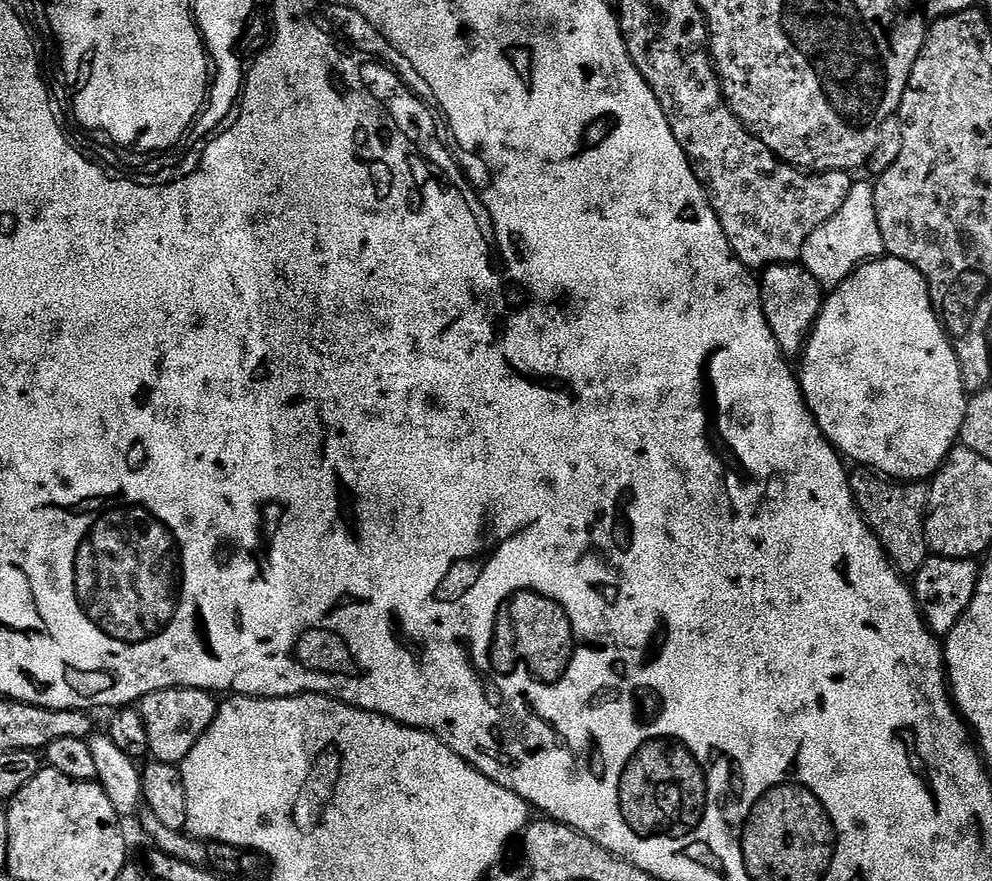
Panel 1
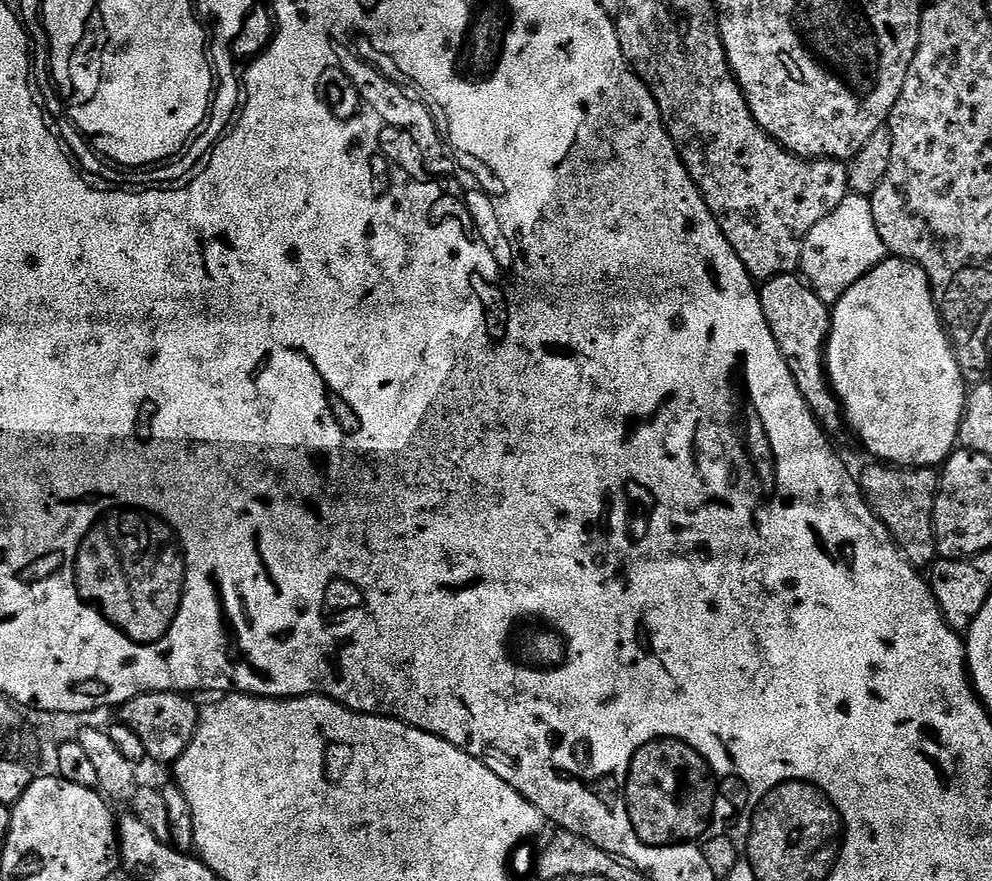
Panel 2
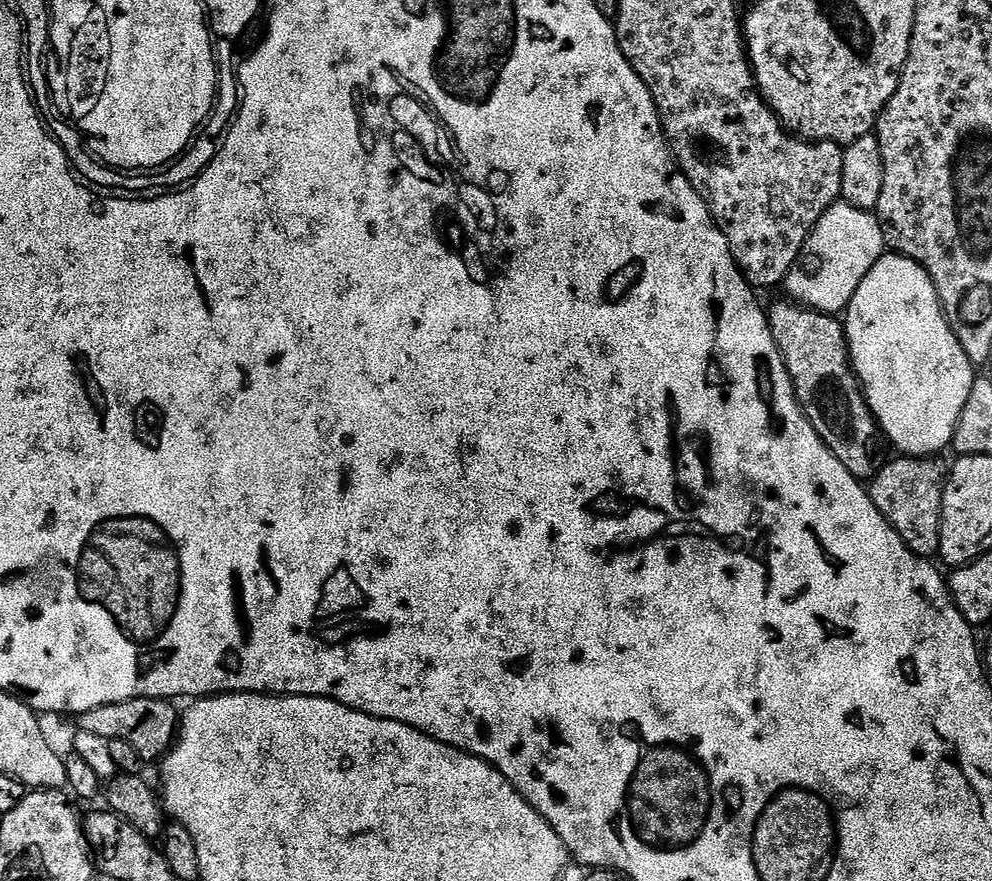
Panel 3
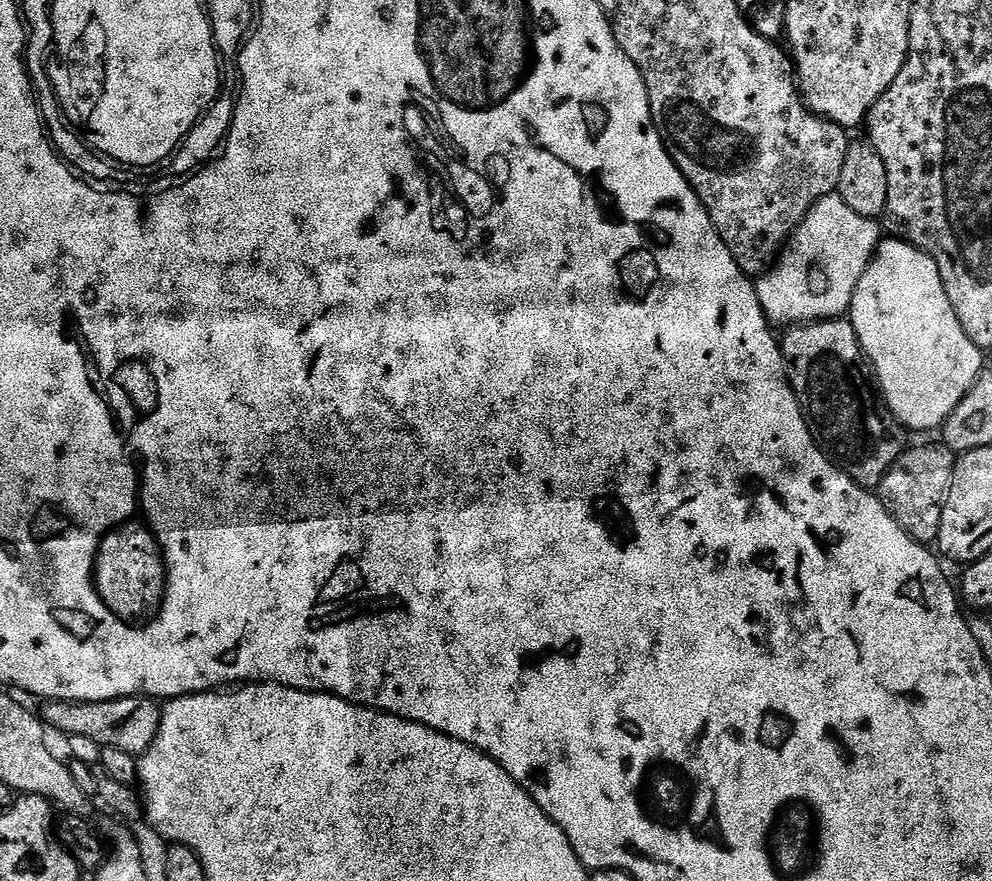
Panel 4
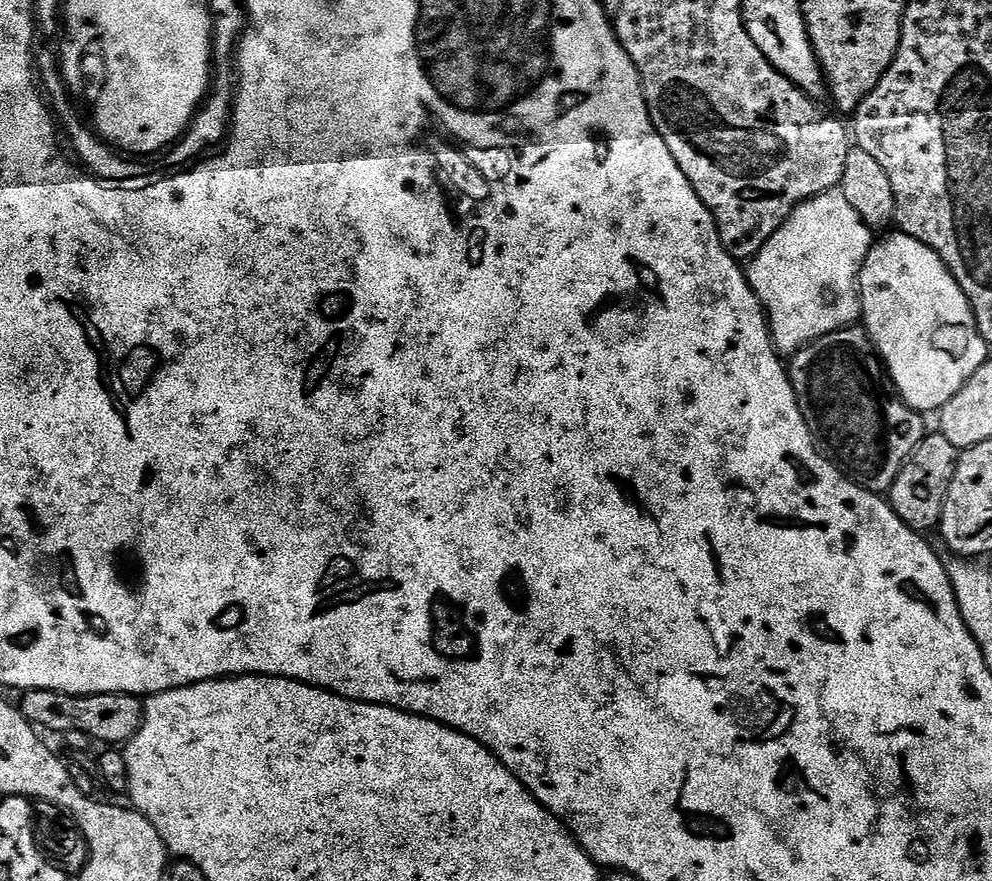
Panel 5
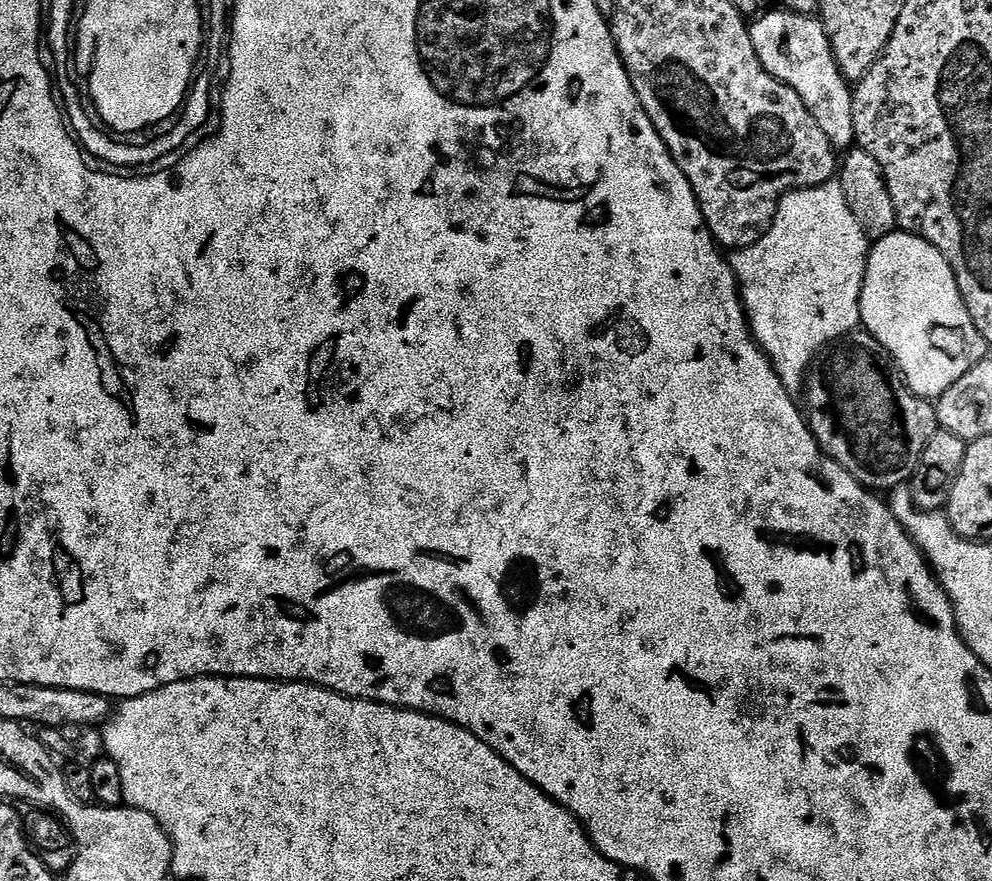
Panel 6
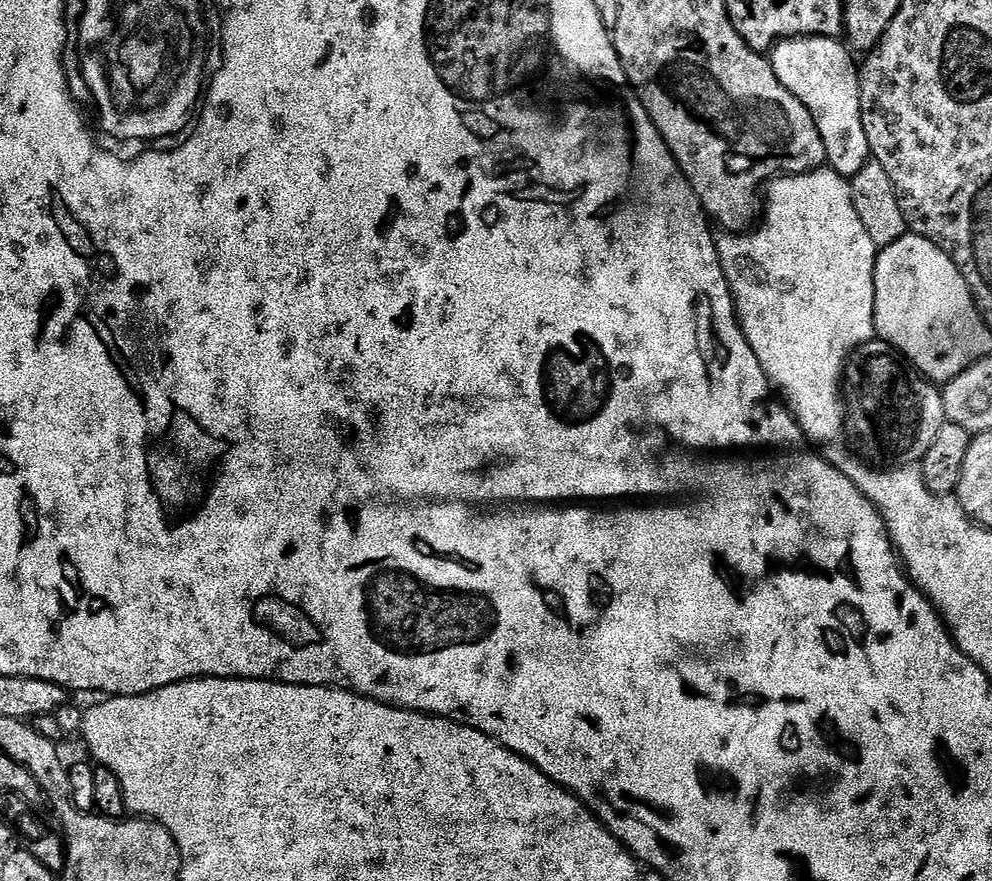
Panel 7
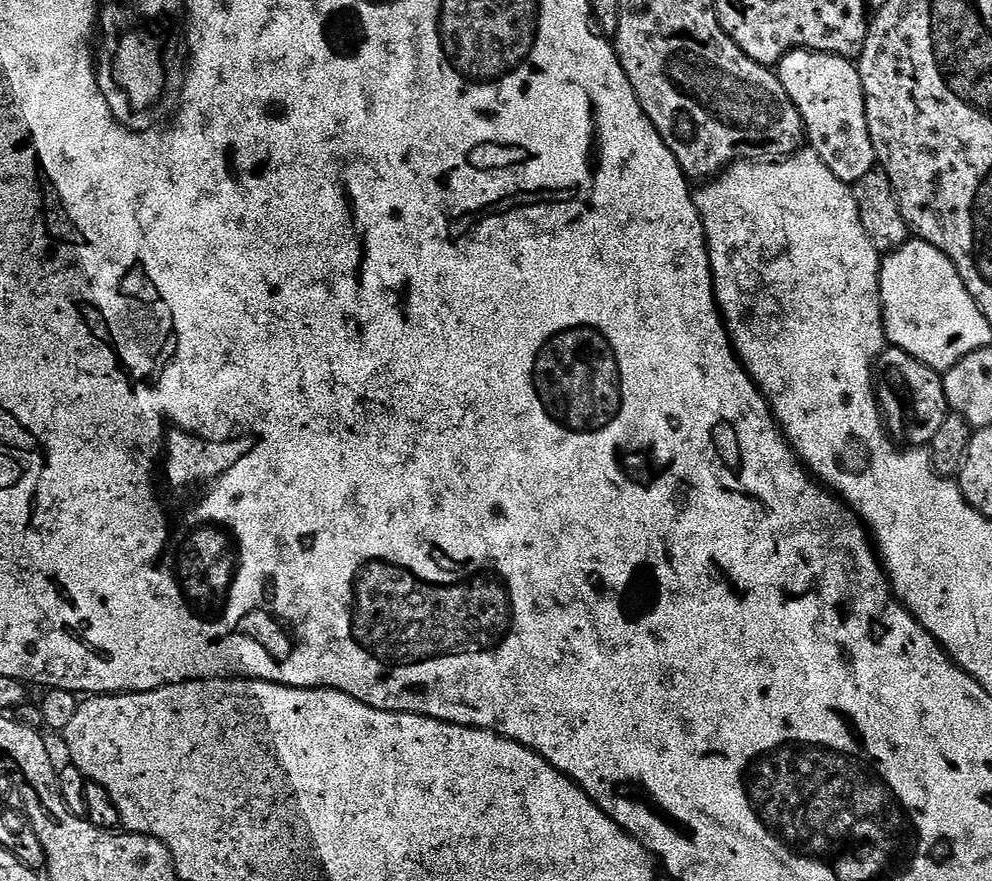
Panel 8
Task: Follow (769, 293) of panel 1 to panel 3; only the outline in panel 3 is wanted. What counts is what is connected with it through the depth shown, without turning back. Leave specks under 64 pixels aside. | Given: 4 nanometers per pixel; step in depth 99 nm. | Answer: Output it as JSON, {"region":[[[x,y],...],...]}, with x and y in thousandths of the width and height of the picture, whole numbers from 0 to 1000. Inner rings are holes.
{"region":[[[793,338],[775,348],[773,356],[776,379],[790,403],[790,414],[813,474],[856,538],[868,547],[878,546],[893,526],[893,496],[861,430],[850,367],[842,358],[811,352]]]}

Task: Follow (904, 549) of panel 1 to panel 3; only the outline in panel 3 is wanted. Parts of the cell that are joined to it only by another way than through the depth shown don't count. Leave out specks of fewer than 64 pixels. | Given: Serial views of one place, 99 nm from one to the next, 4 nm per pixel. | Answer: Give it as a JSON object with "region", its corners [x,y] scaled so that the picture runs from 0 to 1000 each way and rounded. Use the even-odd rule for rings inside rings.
{"region":[[[912,518],[896,521],[877,546],[877,562],[881,574],[913,615],[922,631],[940,633],[948,624],[948,589],[954,548],[954,527],[948,520]]]}

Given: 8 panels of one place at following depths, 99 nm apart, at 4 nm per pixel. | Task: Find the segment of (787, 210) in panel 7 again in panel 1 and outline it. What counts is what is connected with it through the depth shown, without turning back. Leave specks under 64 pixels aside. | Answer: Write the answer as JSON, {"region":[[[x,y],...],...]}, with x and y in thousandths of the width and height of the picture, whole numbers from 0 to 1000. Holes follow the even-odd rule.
{"region":[[[860,208],[857,220],[853,220],[853,229],[849,229],[849,238],[845,238],[841,247],[825,257],[825,261],[821,261],[817,270],[813,270],[806,295],[815,310],[825,319],[828,328],[844,327],[864,304],[892,289],[889,261],[885,261],[882,219],[883,215],[878,208]]]}

